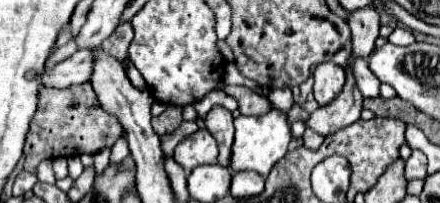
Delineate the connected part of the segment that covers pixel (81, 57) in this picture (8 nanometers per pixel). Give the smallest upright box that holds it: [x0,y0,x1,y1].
[28,49,92,87]

